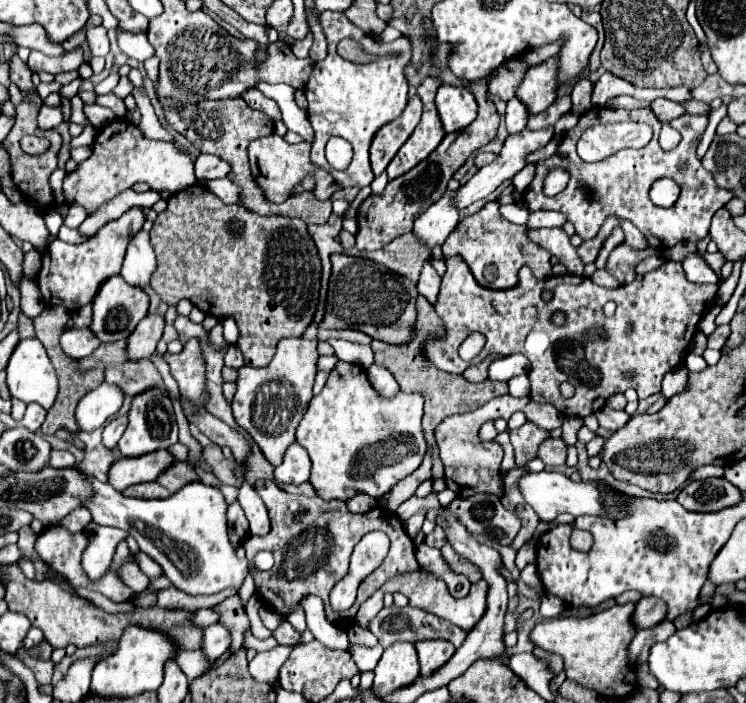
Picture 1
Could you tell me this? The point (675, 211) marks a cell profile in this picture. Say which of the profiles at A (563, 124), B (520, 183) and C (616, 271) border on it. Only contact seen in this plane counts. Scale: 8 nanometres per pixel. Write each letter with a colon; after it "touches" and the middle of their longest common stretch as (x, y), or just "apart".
A: touches (571, 128)
B: touches (532, 178)
C: touches (655, 248)

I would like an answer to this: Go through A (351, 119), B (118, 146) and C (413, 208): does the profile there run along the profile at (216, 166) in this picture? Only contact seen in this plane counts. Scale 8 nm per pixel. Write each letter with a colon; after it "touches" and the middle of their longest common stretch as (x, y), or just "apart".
A: apart
B: touches (194, 168)
C: apart

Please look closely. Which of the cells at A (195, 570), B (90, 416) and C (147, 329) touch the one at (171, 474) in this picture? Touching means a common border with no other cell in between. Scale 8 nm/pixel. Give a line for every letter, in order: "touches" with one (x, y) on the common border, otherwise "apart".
A: touches (184, 484)
B: apart
C: apart

